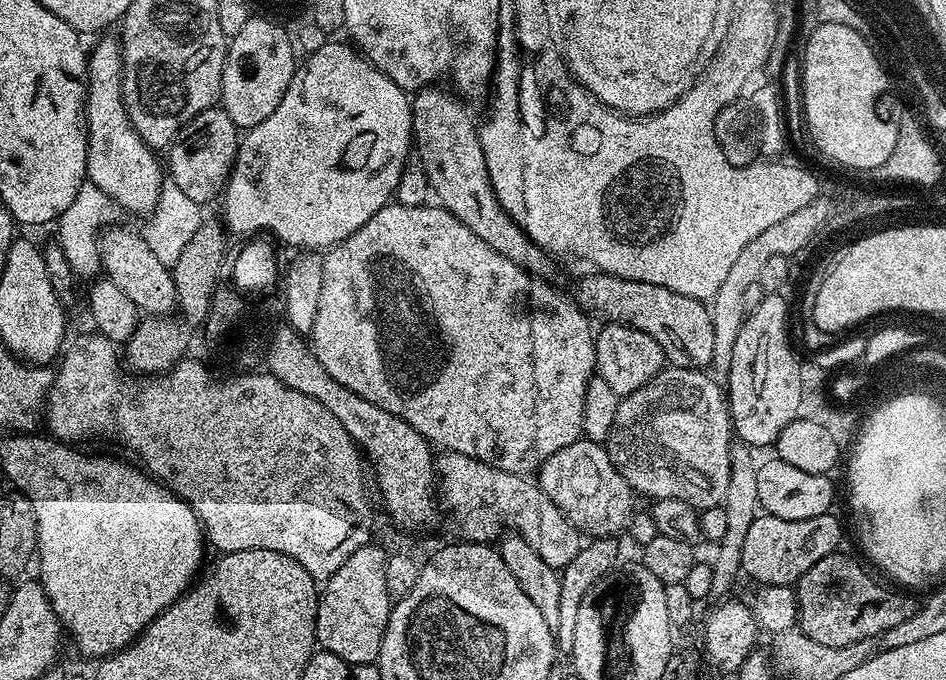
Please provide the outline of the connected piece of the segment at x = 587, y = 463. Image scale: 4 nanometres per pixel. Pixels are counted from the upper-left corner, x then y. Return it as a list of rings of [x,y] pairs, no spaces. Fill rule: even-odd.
[[[581,438],[570,446],[558,450],[558,454],[550,454],[546,462],[538,469],[538,483],[540,489],[562,510],[562,514],[575,526],[576,531],[588,538],[616,538],[619,532],[632,520],[632,487],[618,474],[614,462],[610,462],[610,454],[603,443]]]

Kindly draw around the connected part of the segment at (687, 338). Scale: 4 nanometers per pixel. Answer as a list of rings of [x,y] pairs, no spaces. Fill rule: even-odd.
[[[597,271],[596,276],[584,276],[574,291],[574,299],[583,312],[600,322],[610,324],[626,324],[636,328],[644,336],[654,338],[658,346],[662,346],[667,363],[678,368],[707,369],[714,354],[714,322],[709,305],[703,300],[695,300],[686,294],[678,294],[678,290],[666,290],[666,286],[654,286],[650,282],[634,282],[626,278],[610,276],[606,272]]]

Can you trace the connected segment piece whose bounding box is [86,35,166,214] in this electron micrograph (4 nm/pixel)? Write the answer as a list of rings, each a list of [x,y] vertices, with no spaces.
[[[105,35],[103,38],[105,40],[100,40],[96,44],[96,49],[91,49],[89,58],[88,58],[88,99],[86,101],[86,127],[88,129],[88,180],[94,186],[98,186],[98,190],[102,190],[110,199],[115,201],[115,203],[121,209],[128,209],[132,212],[144,212],[143,214],[150,214],[153,209],[156,208],[156,203],[160,197],[160,192],[163,190],[166,183],[166,172],[162,167],[162,160],[160,160],[157,153],[148,145],[146,142],[142,142],[142,138],[134,130],[134,126],[130,122],[130,118],[126,114],[126,106],[124,105],[124,99],[122,98],[122,74],[124,73],[124,54],[122,51],[122,44],[115,35],[108,36]]]

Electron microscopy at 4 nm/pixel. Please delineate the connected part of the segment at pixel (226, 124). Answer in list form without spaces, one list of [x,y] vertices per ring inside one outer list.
[[[213,106],[202,110],[176,135],[167,149],[166,172],[170,182],[182,190],[182,194],[194,198],[194,202],[207,206],[212,199],[223,193],[228,176],[232,173],[232,163],[236,160],[236,149],[240,147],[241,133],[230,122],[230,114],[222,106]]]

